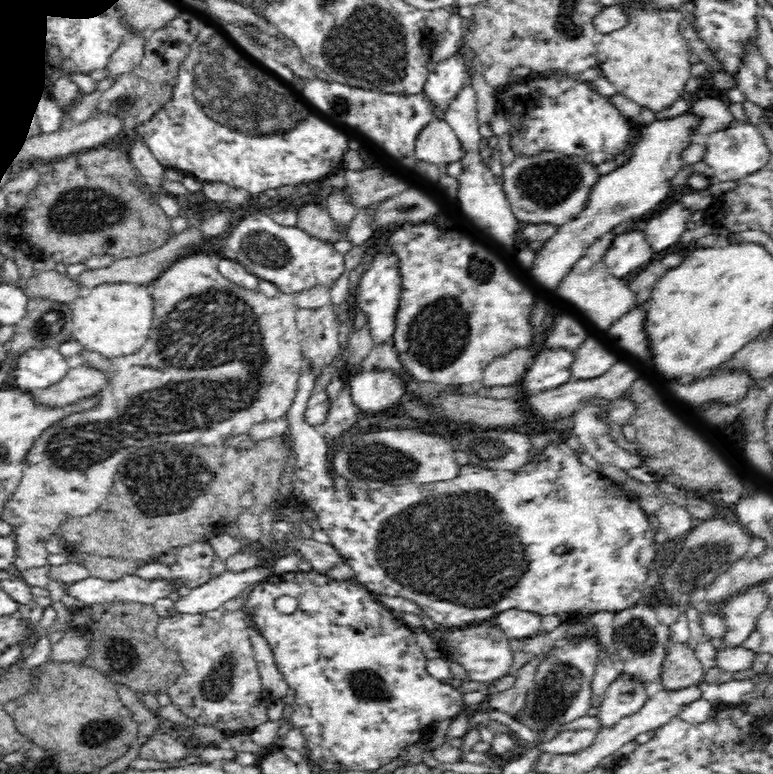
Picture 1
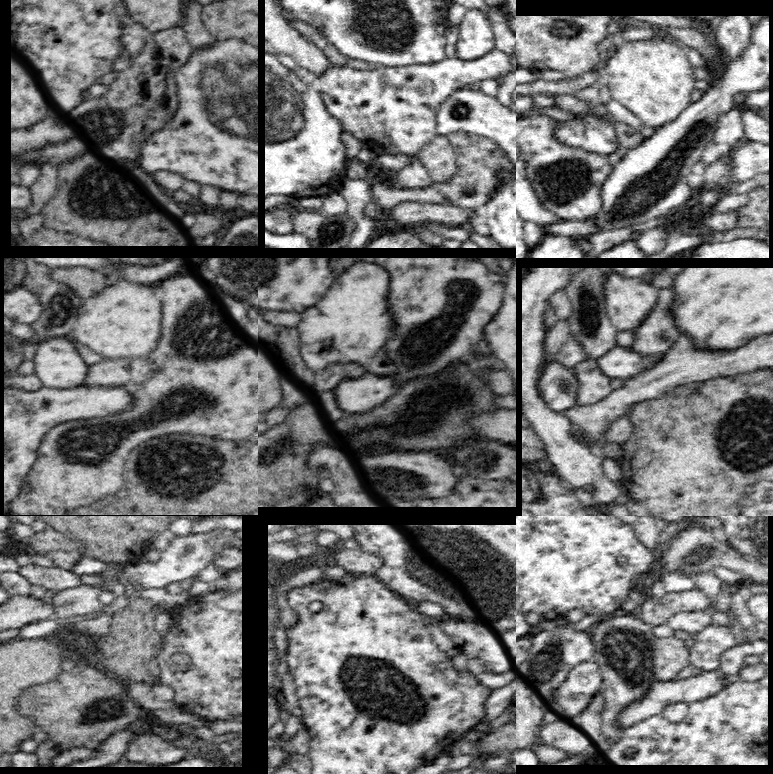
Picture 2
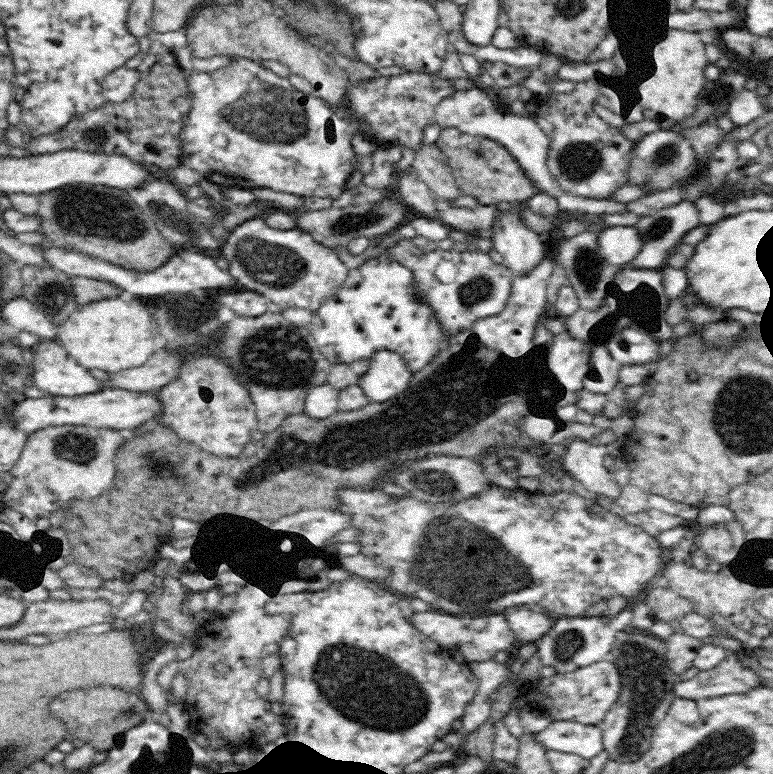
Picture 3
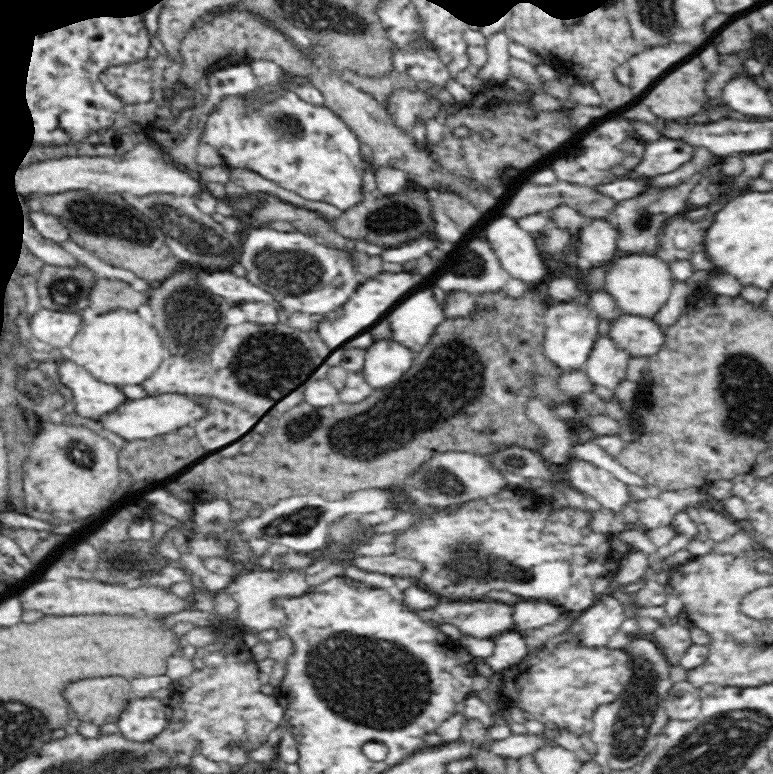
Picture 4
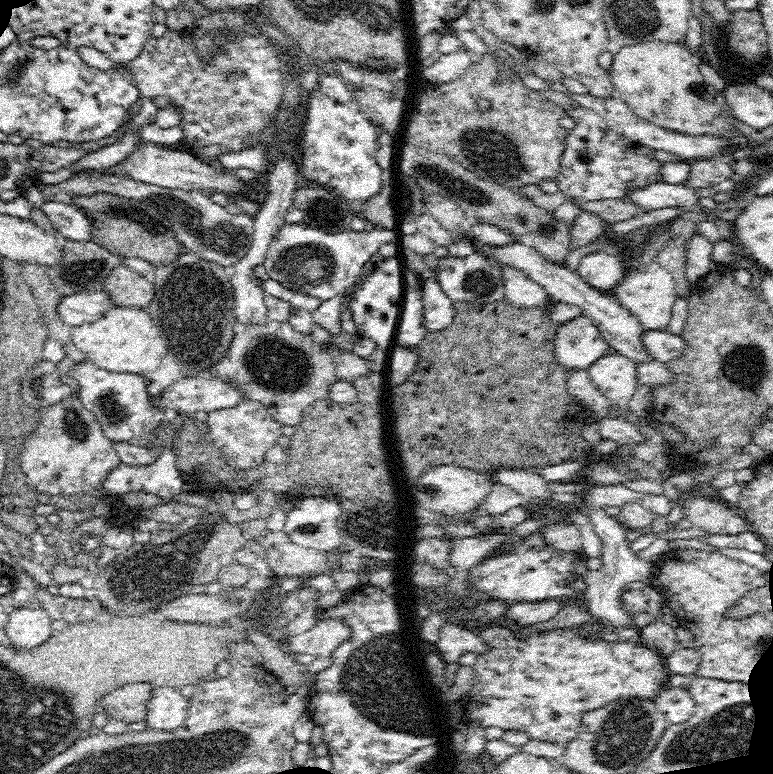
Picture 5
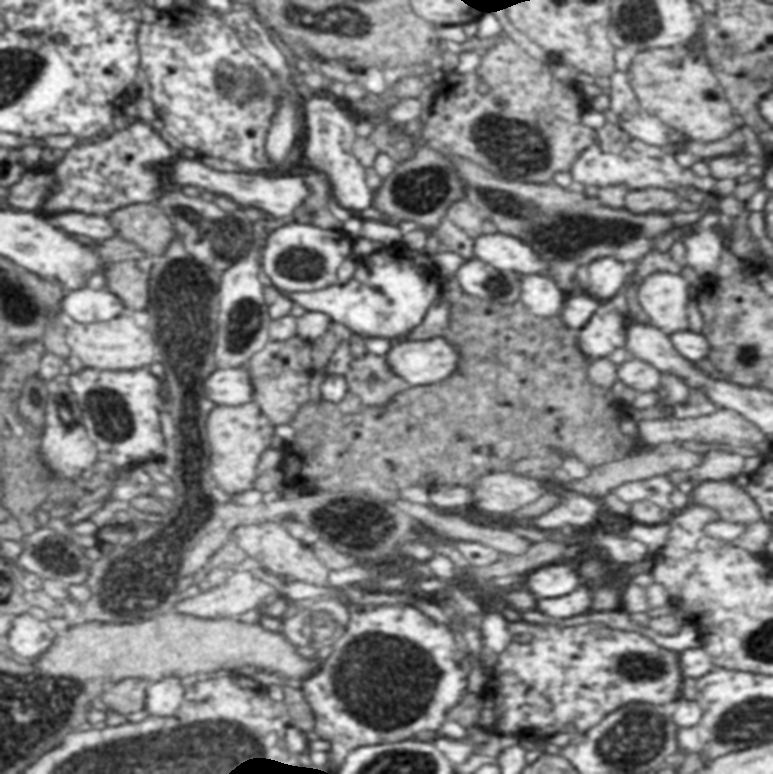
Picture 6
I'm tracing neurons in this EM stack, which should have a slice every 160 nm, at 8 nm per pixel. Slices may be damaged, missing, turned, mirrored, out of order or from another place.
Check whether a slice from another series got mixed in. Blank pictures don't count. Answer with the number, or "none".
none

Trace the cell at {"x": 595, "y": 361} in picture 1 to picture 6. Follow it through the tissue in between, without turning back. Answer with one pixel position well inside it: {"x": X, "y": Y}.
{"x": 640, "y": 376}

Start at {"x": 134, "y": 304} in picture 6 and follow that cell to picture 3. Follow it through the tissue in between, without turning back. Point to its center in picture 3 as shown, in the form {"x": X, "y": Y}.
{"x": 87, "y": 291}

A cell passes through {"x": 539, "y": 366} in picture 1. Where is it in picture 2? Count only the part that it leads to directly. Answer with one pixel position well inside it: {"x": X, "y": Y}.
{"x": 560, "y": 385}

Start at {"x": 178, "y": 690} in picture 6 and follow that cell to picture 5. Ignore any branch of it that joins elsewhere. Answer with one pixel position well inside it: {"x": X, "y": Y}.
{"x": 168, "y": 709}

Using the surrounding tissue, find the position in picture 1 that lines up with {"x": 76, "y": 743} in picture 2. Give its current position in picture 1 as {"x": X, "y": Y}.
{"x": 89, "y": 752}

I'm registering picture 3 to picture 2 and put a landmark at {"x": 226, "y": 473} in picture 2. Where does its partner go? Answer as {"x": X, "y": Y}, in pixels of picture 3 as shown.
{"x": 213, "y": 483}

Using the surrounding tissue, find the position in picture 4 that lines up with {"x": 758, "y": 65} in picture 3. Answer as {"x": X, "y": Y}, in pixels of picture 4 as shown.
{"x": 750, "y": 55}

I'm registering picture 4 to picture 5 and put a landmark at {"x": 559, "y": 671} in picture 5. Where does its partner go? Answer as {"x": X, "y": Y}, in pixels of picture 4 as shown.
{"x": 573, "y": 666}

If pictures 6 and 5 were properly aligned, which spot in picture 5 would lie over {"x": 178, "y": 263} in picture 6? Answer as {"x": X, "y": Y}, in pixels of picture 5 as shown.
{"x": 187, "y": 262}

